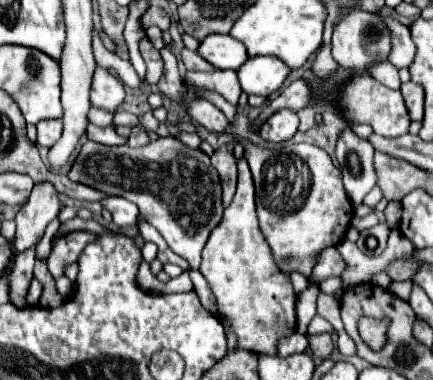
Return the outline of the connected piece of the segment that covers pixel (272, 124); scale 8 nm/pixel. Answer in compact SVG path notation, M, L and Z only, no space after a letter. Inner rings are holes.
M289 110L275 112L263 126L261 126L261 136L269 142L283 142L293 138L293 134L299 128L299 118L297 114Z

